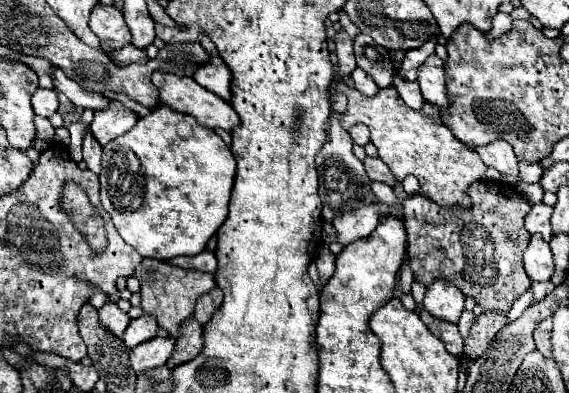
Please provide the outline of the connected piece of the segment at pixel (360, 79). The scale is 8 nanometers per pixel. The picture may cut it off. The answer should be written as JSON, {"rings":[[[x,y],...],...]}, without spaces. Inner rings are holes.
{"rings":[[[357,67],[357,69],[351,73],[351,77],[353,77],[353,81],[355,81],[355,87],[357,87],[363,95],[371,97],[371,95],[375,95],[375,93],[379,91],[379,87],[375,85],[375,81],[373,81],[363,69]]]}

